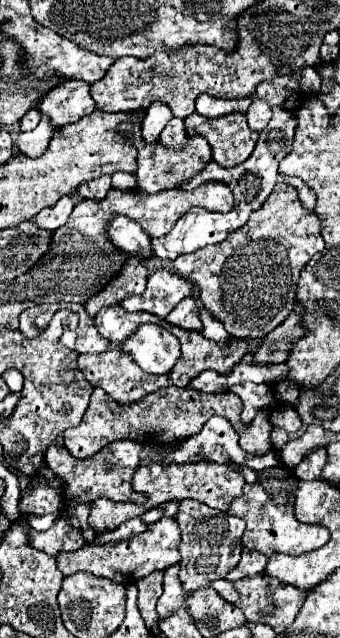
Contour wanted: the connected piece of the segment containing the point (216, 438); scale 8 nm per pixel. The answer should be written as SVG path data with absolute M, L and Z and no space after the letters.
M211 417L205 427L201 429L201 433L193 435L191 439L185 439L183 443L179 443L179 449L175 449L173 453L165 455L165 459L169 461L175 461L175 463L187 463L187 461L199 461L199 459L209 459L213 463L235 463L239 467L249 467L253 471L263 471L263 469L269 469L269 467L275 467L281 463L281 455L279 451L269 451L265 455L247 455L241 451L239 447L239 435L237 431L233 429L233 425L223 419L223 417Z

